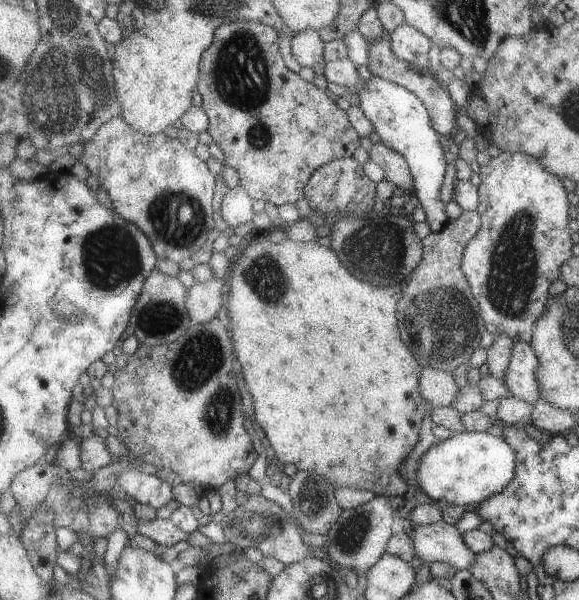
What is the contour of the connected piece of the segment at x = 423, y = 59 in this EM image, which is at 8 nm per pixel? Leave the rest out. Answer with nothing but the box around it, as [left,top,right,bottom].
[391,23,435,68]

